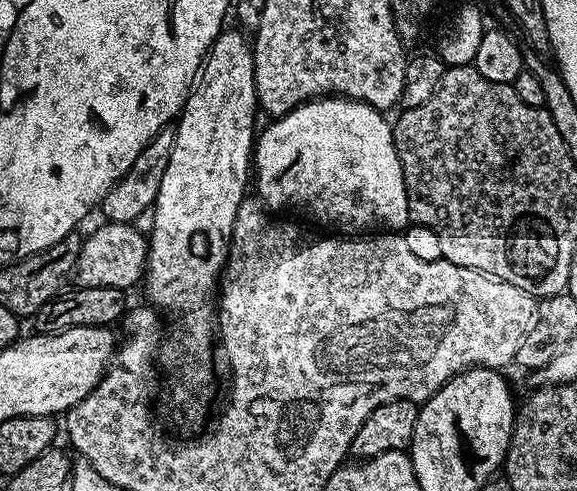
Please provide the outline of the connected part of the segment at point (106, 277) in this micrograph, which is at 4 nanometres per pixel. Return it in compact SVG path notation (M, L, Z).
M111 222L101 223L101 228L93 230L89 236L83 237L84 245L78 254L78 262L74 273L75 283L82 288L93 288L94 286L114 286L131 290L139 285L144 279L144 270L148 267L148 236L139 232L136 224L114 224Z

